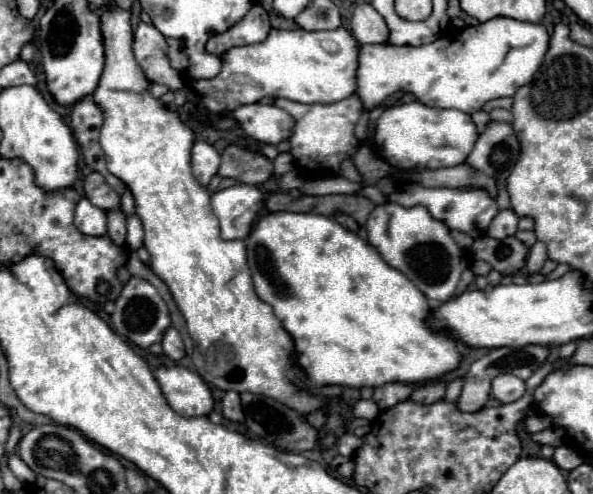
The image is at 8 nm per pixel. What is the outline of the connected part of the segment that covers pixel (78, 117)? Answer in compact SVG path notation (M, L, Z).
M86 95L78 103L74 103L70 117L72 117L70 127L72 127L74 139L78 141L82 153L84 153L86 165L92 171L102 173L104 179L108 181L108 185L116 193L122 195L124 189L126 189L126 185L106 169L106 159L104 159L102 147L98 143L98 139L100 139L100 127L102 127L102 121L104 121L104 113L98 107L98 103L94 101L94 97Z

